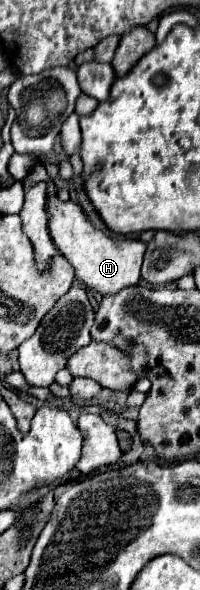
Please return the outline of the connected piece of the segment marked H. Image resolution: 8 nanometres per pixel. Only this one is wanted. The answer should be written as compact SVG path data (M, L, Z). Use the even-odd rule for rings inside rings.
M47 192L47 228L55 248L71 262L75 268L75 278L81 280L91 290L101 292L103 296L115 294L121 288L135 286L141 280L141 262L145 254L145 242L129 240L129 238L111 238L97 230L83 214L81 206L67 200L59 200L57 192Z

